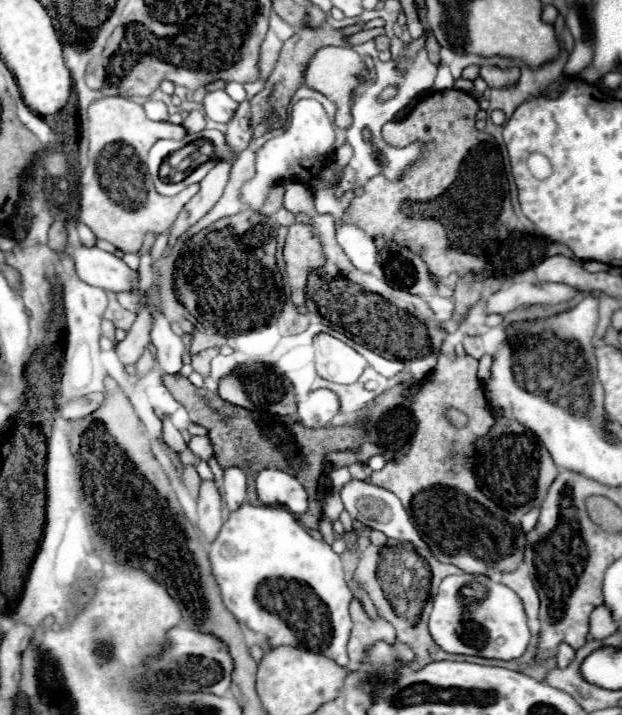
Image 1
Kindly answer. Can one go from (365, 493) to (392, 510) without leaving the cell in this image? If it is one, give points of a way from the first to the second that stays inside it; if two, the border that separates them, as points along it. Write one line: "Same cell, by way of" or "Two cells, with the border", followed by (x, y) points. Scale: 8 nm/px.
Same cell, by way of (375, 493), (386, 497), (394, 507)

